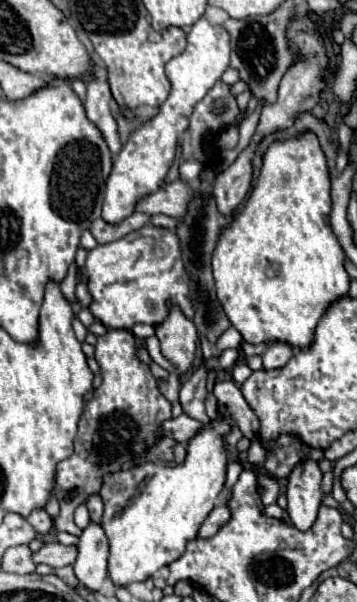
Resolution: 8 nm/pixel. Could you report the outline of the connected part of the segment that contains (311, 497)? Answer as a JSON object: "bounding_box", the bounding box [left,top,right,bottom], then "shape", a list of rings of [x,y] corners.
{"bounding_box":[287,458,321,530],"shape":[[[311,458],[295,464],[287,478],[287,512],[291,524],[299,530],[309,530],[317,518],[317,508],[321,504],[321,470]]]}

